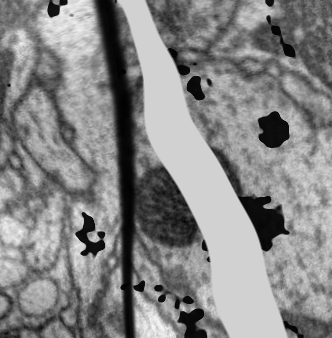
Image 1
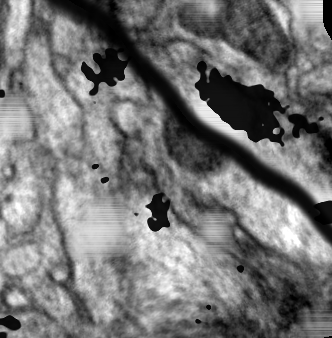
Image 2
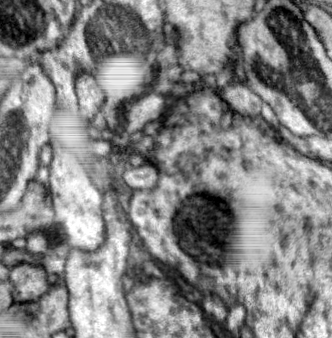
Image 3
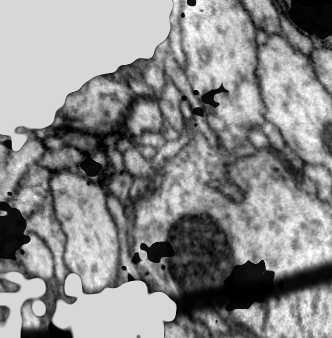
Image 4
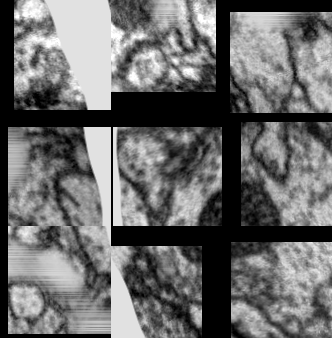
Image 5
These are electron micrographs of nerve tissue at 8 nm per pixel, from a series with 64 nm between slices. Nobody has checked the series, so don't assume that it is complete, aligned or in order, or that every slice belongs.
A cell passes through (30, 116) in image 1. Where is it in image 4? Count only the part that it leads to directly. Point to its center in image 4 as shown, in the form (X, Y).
(93, 242)

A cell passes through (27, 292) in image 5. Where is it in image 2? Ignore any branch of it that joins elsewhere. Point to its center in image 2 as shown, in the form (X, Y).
(20, 202)

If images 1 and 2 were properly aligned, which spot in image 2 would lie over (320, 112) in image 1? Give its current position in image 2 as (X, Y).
(250, 79)

